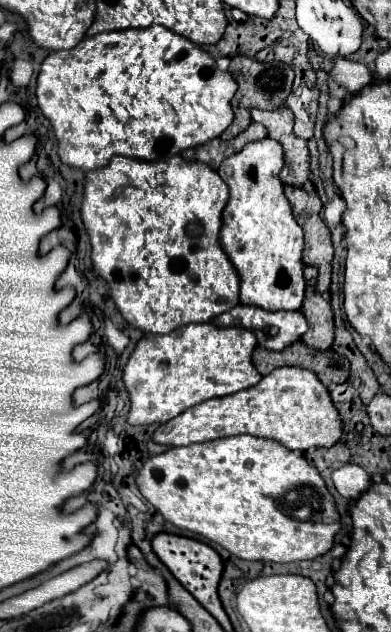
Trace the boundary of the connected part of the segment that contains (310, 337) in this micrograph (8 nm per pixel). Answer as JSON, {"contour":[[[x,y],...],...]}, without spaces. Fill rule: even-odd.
{"contour":[[[304,268],[306,294],[300,310],[308,320],[308,332],[302,336],[302,342],[312,350],[328,350],[334,342],[334,318],[328,300],[316,292],[316,276],[316,268]]]}

